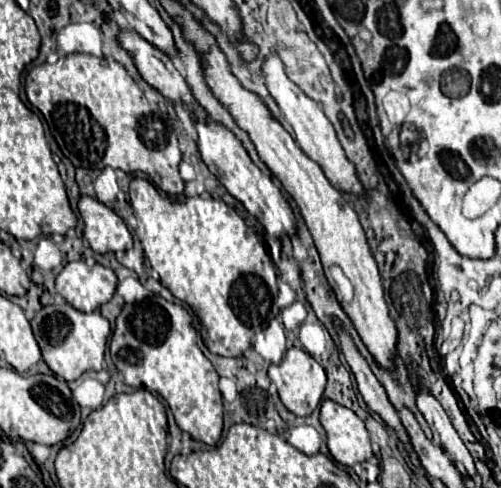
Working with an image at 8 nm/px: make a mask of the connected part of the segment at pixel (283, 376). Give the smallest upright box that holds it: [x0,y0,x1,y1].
[269,347,327,417]

